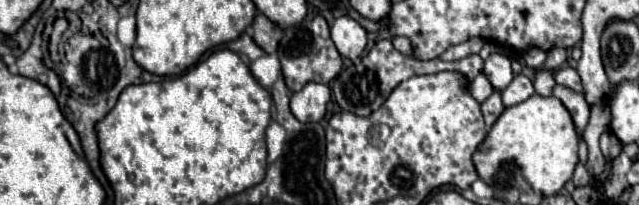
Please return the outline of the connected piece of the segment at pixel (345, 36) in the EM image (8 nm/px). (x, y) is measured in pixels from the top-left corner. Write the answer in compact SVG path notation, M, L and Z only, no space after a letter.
M338 17L332 25L332 41L342 57L356 59L366 49L366 31L352 17Z

